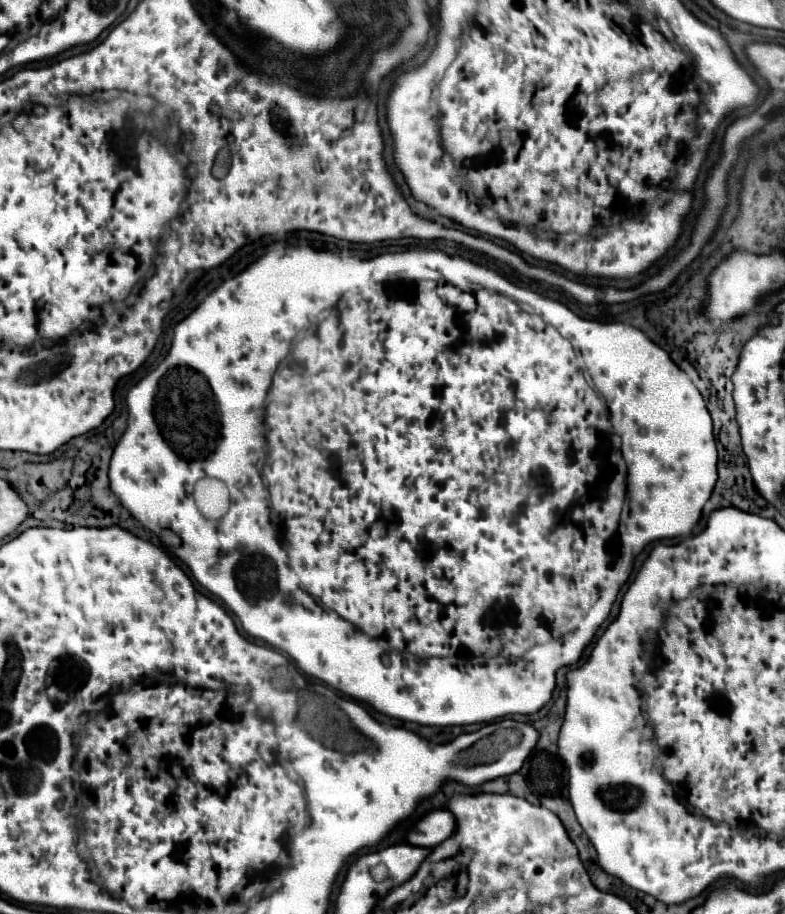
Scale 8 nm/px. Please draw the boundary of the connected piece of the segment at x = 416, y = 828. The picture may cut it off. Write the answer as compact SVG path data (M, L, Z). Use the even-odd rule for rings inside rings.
M430 810L420 820L414 822L410 832L406 834L406 842L412 846L434 848L444 842L454 832L454 818L446 810Z

